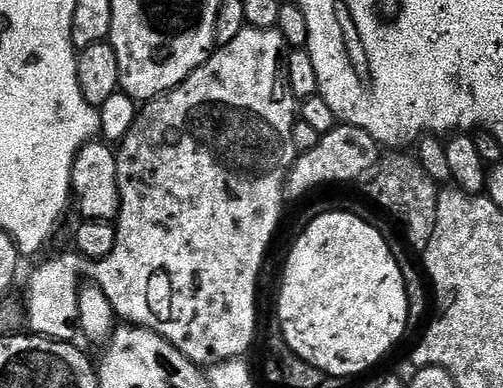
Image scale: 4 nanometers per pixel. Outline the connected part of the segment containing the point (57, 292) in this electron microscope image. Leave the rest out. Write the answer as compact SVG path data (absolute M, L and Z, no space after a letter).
M70 255L39 264L30 273L29 284L25 287L23 319L27 327L29 323L28 330L34 336L56 339L59 343L73 343L79 335L79 293L83 286L83 278L81 279L80 269L73 264L74 256Z

